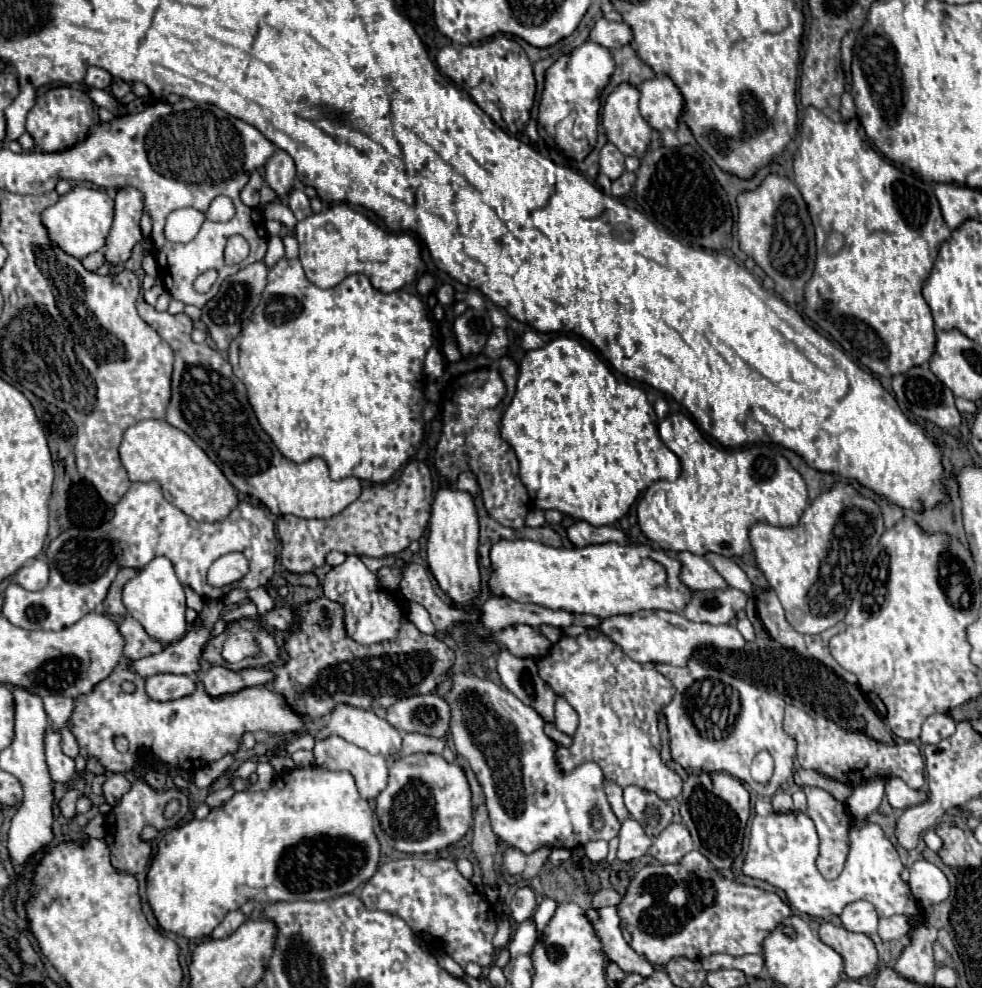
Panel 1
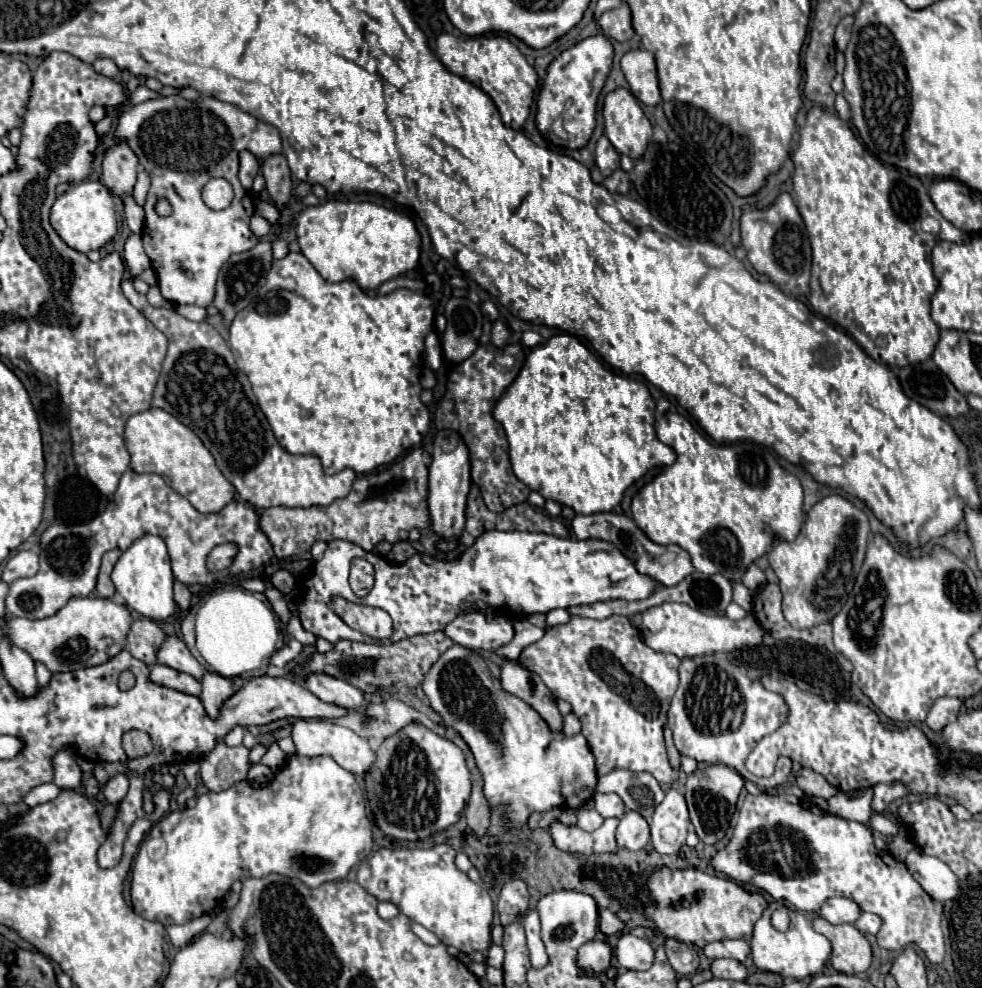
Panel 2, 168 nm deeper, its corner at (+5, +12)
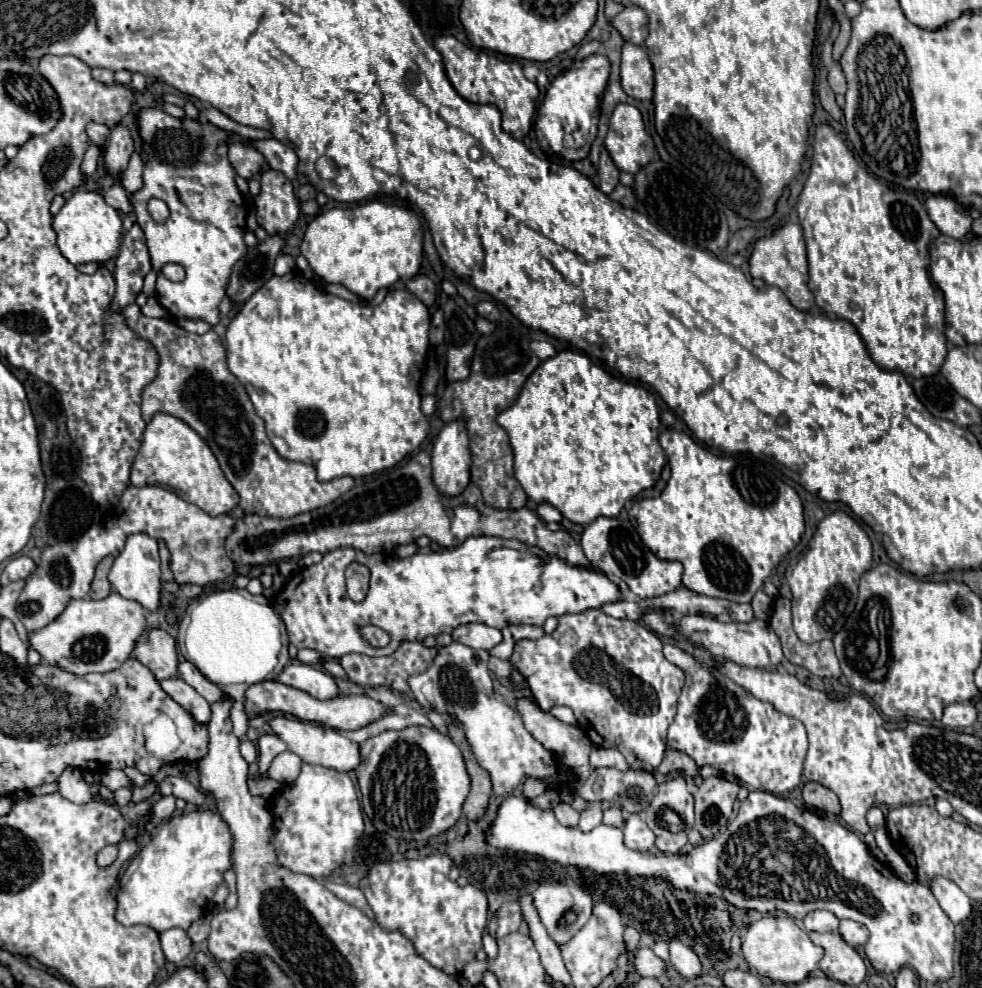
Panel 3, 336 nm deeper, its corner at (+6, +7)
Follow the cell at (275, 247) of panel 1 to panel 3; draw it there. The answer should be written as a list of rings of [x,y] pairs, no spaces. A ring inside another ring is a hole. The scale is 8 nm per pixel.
[[[281,253],[277,257],[277,261],[275,261],[275,269],[273,271],[275,271],[275,275],[285,275],[285,273],[295,271],[295,259],[291,255],[287,255],[287,253]]]

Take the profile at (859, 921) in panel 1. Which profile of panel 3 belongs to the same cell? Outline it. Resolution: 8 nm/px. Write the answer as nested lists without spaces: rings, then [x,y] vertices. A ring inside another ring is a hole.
[[[811,911],[805,917],[805,931],[837,931],[839,929],[839,917],[835,917],[835,913],[831,911]]]

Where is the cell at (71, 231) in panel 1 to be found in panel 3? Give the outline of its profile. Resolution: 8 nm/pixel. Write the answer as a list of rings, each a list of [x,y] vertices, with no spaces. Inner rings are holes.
[[[75,191],[71,199],[61,207],[61,211],[53,217],[53,229],[57,233],[57,245],[61,253],[73,263],[105,263],[107,259],[115,257],[117,247],[121,243],[121,217],[119,213],[105,203],[103,195],[97,191]]]

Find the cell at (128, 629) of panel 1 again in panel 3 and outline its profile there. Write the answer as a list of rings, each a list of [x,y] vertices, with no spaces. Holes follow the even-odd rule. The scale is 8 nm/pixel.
[[[151,629],[139,637],[133,655],[137,661],[147,665],[155,679],[177,677],[177,645],[175,639],[163,629]]]

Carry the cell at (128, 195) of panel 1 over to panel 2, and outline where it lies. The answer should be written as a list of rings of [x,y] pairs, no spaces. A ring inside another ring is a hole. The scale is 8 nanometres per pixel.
[[[118,142],[106,148],[102,158],[102,182],[110,192],[118,196],[124,196],[124,192],[132,194],[136,174],[138,174],[138,158],[126,142]]]

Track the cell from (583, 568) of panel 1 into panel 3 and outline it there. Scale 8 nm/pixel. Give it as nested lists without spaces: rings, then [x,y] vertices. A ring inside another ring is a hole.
[[[469,537],[463,545],[441,551],[441,553],[415,553],[407,559],[395,559],[383,553],[365,555],[363,551],[341,547],[323,555],[323,561],[303,569],[297,577],[291,577],[283,587],[281,595],[277,593],[273,607],[281,615],[289,641],[297,649],[315,649],[327,657],[339,659],[347,653],[363,653],[371,657],[391,655],[403,641],[423,641],[425,637],[435,637],[441,633],[451,633],[455,627],[465,623],[485,623],[495,629],[505,625],[543,625],[547,617],[561,617],[565,613],[581,613],[587,609],[599,609],[605,603],[615,603],[623,599],[621,587],[617,581],[609,579],[607,573],[591,567],[569,565],[561,557],[547,555],[539,547],[525,545],[517,539],[501,537]],[[351,561],[361,561],[371,571],[371,587],[363,603],[355,603],[347,597],[345,591],[345,567]],[[361,625],[377,625],[391,635],[391,643],[383,649],[373,649],[361,635]]]

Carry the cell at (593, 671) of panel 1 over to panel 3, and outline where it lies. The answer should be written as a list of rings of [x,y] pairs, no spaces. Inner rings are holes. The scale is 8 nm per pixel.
[[[589,609],[577,615],[561,615],[559,627],[551,635],[543,635],[537,641],[523,639],[515,643],[511,659],[501,661],[489,657],[489,671],[497,677],[509,677],[517,669],[529,683],[529,689],[543,711],[549,711],[549,705],[567,705],[573,709],[579,727],[597,747],[615,747],[623,753],[629,767],[635,771],[653,773],[665,753],[665,735],[667,727],[673,721],[675,705],[685,683],[683,671],[669,663],[663,657],[663,643],[659,637],[637,621],[615,619],[599,609]]]

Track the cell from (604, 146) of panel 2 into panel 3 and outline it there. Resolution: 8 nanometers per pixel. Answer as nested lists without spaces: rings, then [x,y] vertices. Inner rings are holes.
[[[607,149],[601,151],[601,161],[599,161],[599,177],[601,177],[601,185],[599,189],[603,193],[611,193],[615,189],[615,185],[619,183],[619,169],[615,167],[615,163],[611,161]]]

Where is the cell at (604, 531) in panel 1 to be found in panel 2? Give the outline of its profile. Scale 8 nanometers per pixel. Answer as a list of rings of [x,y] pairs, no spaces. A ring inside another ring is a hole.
[[[600,512],[600,514],[590,514],[590,516],[576,516],[572,520],[572,530],[578,540],[606,540],[610,542],[618,552],[628,556],[636,570],[644,576],[650,576],[662,586],[676,586],[680,580],[684,580],[688,574],[694,572],[692,562],[688,552],[684,552],[680,546],[660,546],[648,540],[648,536],[634,524],[632,518],[624,514],[614,514],[614,512]]]

